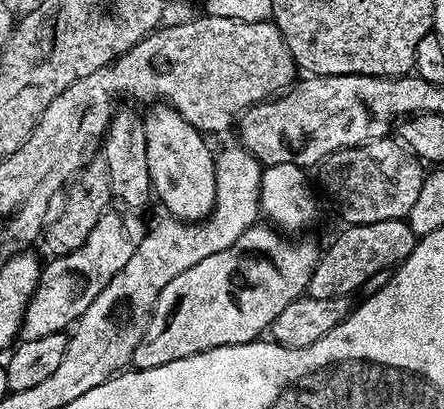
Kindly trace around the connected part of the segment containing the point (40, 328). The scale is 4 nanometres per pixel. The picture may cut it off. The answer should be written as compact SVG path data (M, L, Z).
M105 213L100 218L82 249L49 258L49 263L43 264L40 284L36 286L20 326L20 339L35 341L37 337L46 337L46 333L67 332L78 321L78 317L90 309L94 297L98 297L98 293L110 285L114 273L120 272L126 266L126 261L134 257L134 249L138 249L145 237L145 224L135 223L132 219L124 223L122 216L112 214Z

